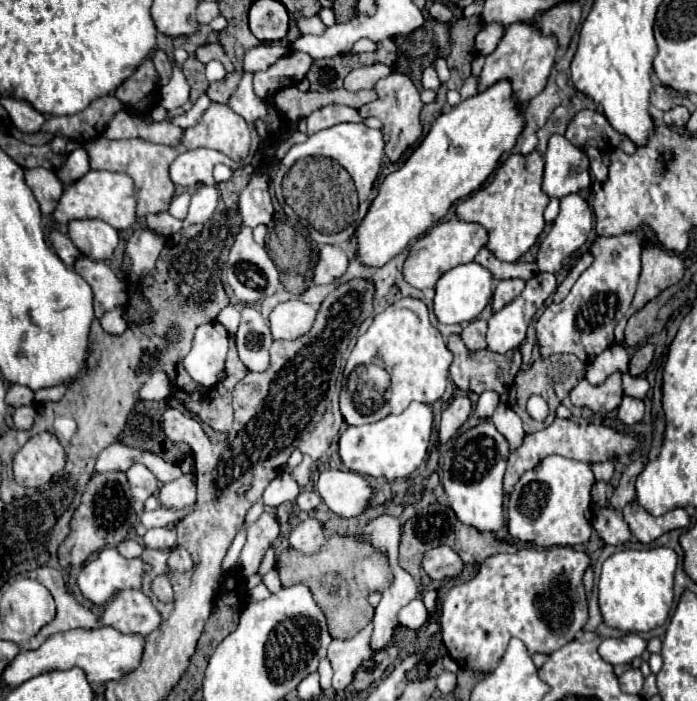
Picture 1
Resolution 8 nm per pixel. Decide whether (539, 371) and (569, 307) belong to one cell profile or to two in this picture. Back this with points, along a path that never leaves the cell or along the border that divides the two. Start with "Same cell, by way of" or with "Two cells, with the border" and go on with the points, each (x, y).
Two cells, with the border (542, 358), (549, 358), (551, 355), (554, 354), (573, 354), (576, 355), (581, 361), (584, 361), (587, 364)

